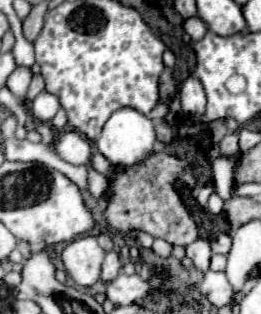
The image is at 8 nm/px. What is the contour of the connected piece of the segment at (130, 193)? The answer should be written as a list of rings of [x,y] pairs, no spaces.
[[[165,151],[151,153],[145,161],[131,167],[115,167],[115,177],[109,183],[107,197],[109,205],[105,217],[109,225],[121,233],[127,231],[145,231],[153,237],[161,237],[171,245],[189,245],[199,239],[199,229],[193,217],[187,213],[179,193],[175,191],[175,181],[189,169],[187,159],[179,159]]]

